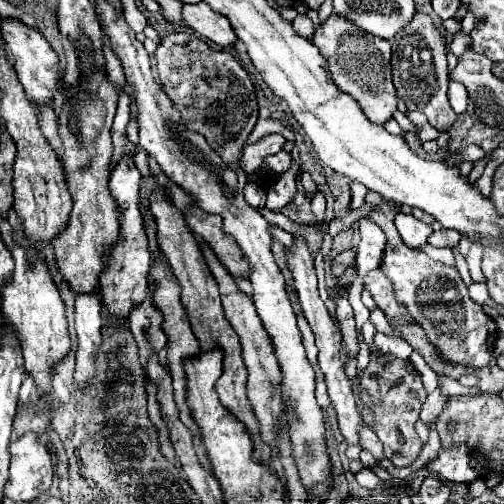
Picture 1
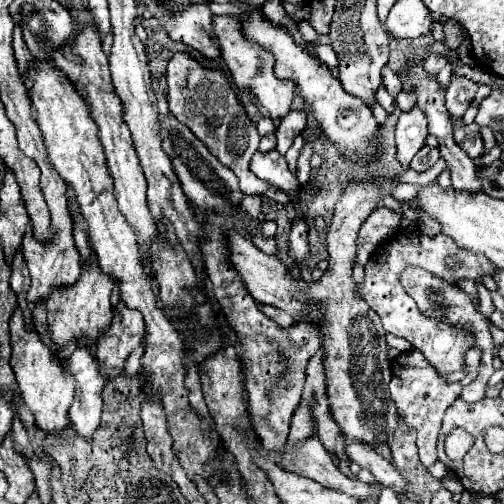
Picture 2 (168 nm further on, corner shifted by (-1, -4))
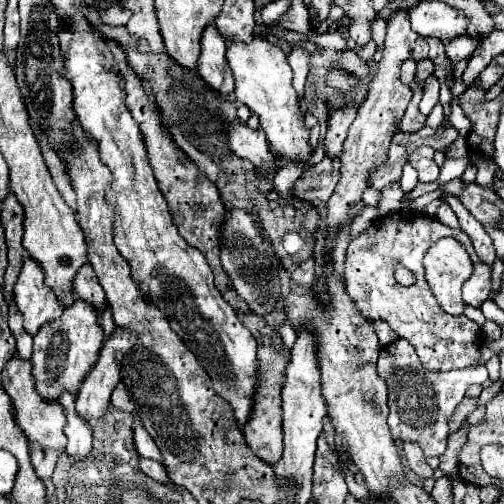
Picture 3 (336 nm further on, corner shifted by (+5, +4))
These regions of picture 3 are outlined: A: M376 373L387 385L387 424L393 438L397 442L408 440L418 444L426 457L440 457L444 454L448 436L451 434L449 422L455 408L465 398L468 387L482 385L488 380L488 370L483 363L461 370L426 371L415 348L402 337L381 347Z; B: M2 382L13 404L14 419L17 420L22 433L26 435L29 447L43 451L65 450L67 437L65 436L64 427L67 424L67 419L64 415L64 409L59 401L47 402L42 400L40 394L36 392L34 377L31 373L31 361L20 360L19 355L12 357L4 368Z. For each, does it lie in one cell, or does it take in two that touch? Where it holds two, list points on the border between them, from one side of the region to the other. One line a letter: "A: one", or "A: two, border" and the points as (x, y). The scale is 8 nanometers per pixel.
A: one
B: one

